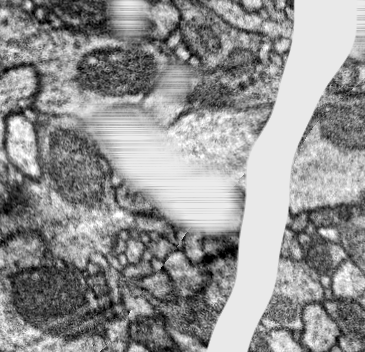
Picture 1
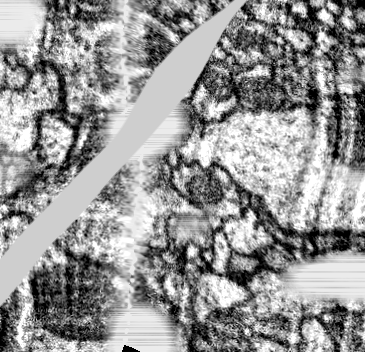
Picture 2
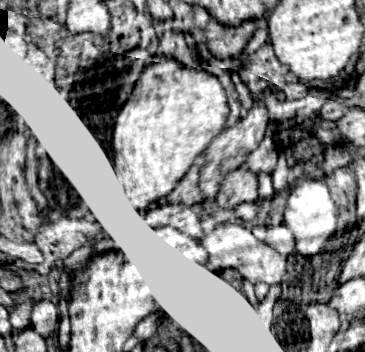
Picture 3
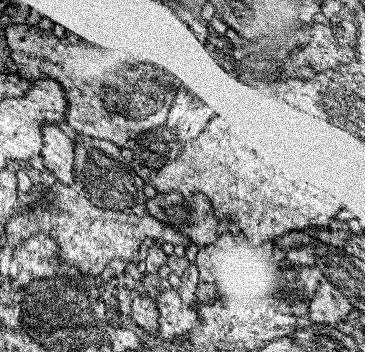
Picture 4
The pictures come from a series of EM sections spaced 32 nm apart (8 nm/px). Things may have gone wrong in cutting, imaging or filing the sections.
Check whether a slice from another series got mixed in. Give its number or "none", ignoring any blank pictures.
3

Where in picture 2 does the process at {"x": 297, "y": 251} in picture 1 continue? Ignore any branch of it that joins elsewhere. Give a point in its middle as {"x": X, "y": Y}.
{"x": 280, "y": 259}

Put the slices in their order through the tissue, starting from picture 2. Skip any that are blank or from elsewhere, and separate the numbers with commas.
2, 4, 1

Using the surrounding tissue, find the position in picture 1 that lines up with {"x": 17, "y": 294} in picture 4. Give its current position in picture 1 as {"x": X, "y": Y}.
{"x": 7, "y": 280}

